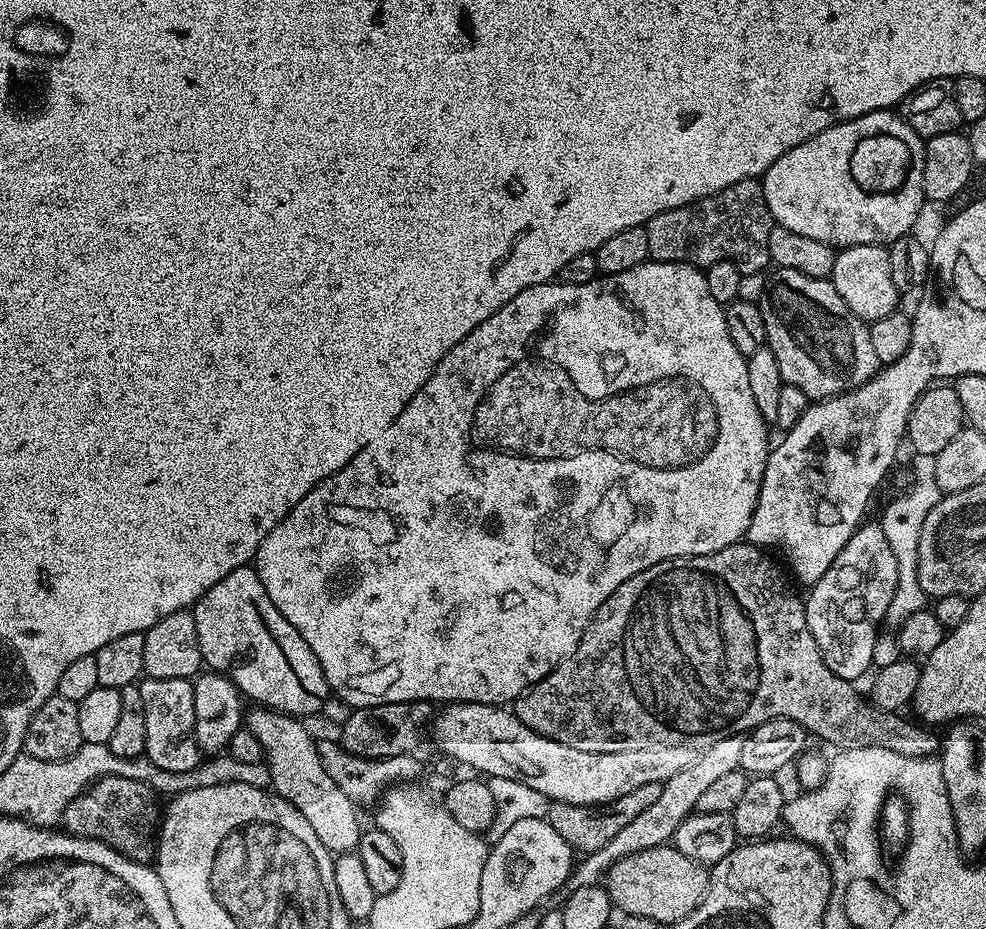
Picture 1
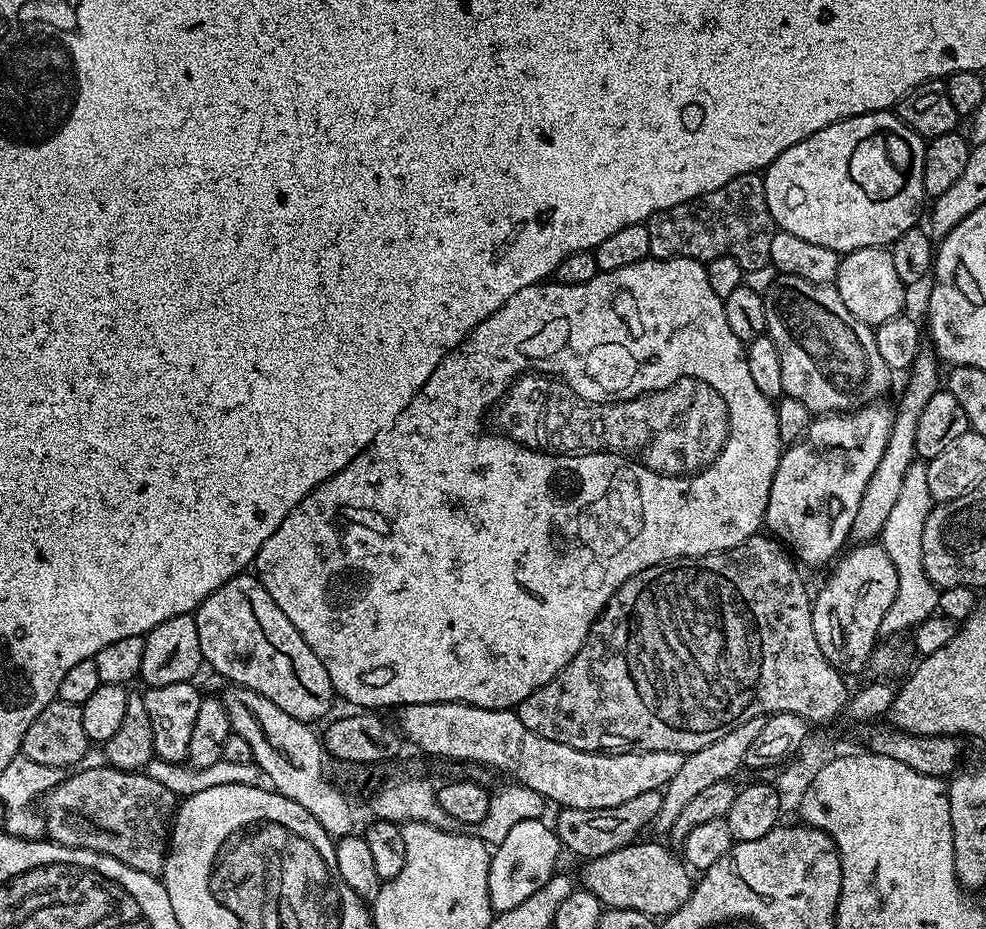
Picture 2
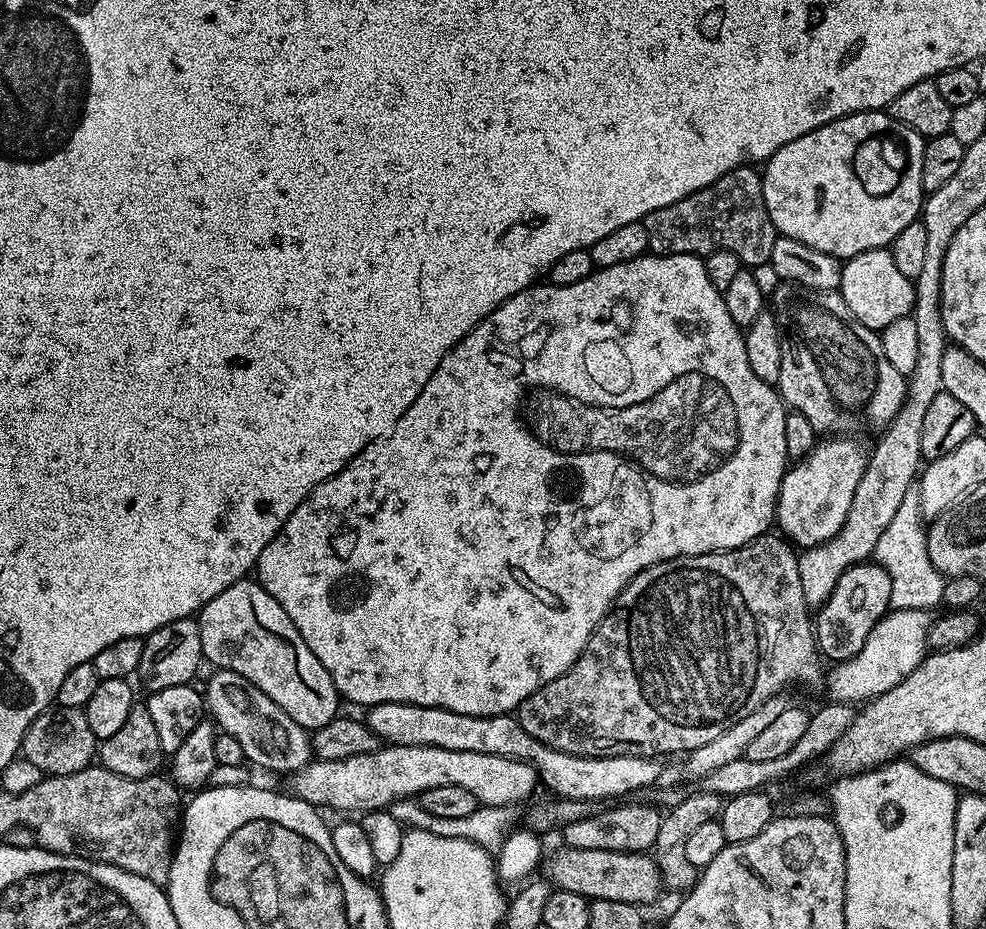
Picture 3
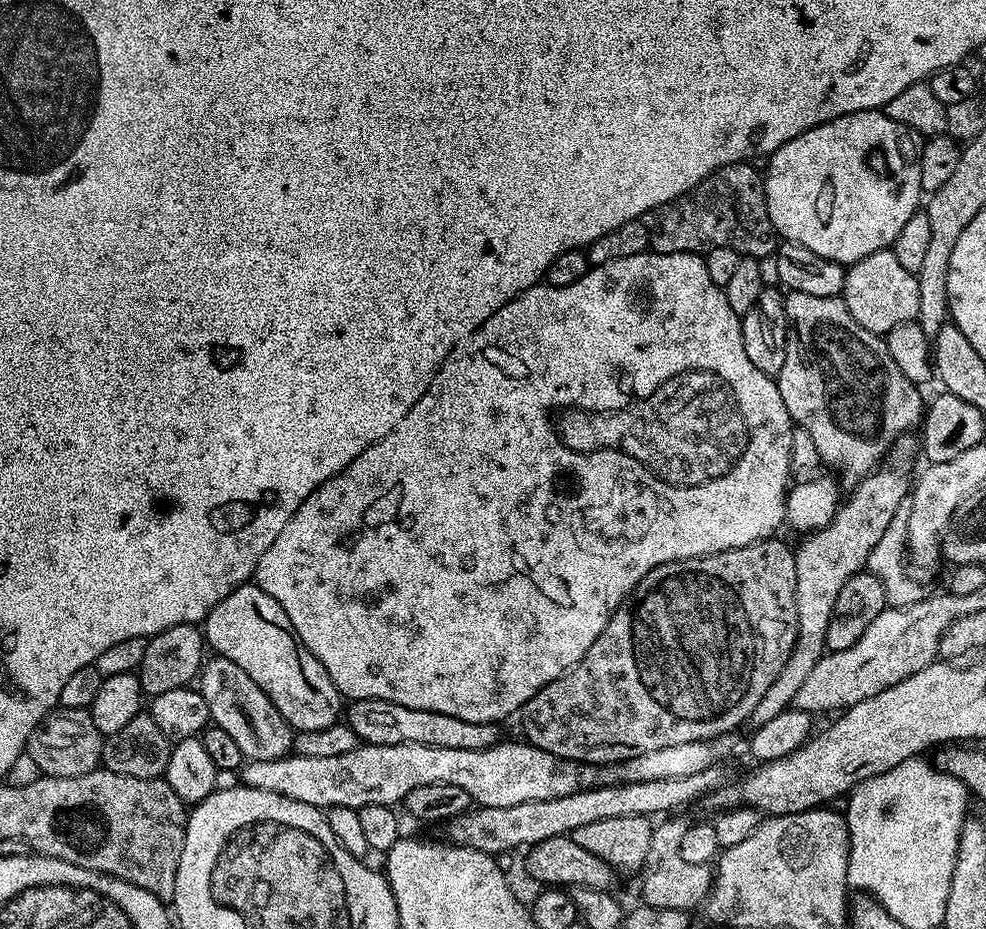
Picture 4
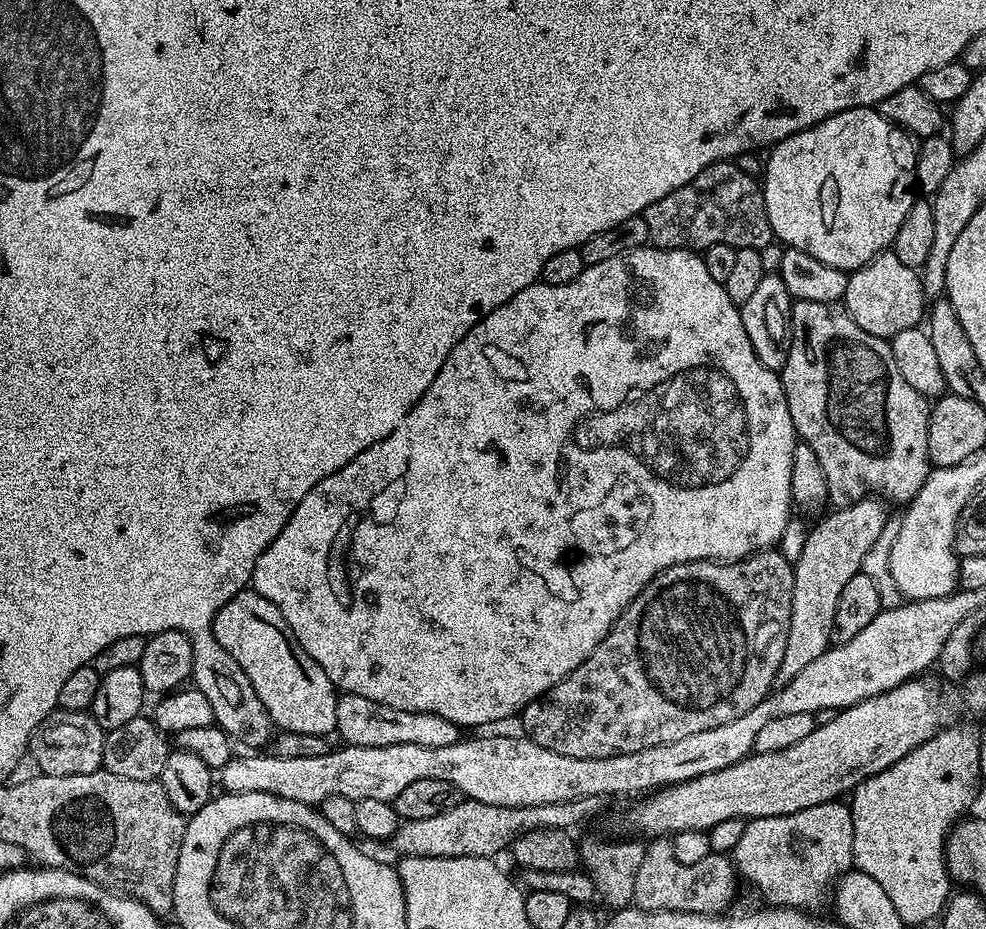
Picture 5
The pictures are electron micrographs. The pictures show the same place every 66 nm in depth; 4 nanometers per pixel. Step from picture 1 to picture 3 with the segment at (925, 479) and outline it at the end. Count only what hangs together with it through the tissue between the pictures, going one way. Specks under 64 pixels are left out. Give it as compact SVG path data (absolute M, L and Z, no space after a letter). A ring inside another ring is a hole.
M913 486L906 490L898 511L894 513L894 519L886 526L882 538L878 538L874 560L884 567L886 574L890 574L893 601L906 602L910 608L935 610L941 607L946 577L928 563L928 530L920 505L919 487Z

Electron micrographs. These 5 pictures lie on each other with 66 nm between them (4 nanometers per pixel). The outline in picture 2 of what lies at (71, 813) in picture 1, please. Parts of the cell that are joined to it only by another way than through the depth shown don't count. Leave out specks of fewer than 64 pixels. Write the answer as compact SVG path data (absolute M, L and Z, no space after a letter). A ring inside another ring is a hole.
M101 766L76 771L68 774L73 776L65 775L58 786L54 786L42 797L47 839L53 844L101 852L104 856L118 858L118 862L126 862L126 866L134 870L142 870L142 874L159 877L164 870L170 829L178 807L176 795L166 790L162 782L154 782L154 778L150 778L144 770L123 772L111 766Z

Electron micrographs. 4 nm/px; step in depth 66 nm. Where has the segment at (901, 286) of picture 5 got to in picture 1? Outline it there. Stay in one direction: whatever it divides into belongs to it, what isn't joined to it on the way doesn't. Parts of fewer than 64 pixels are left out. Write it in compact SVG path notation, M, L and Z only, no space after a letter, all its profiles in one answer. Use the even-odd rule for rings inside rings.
M859 244L839 249L830 279L842 302L846 302L857 318L865 322L886 318L886 314L897 311L899 304L896 303L902 300L902 293L894 286L894 278L890 274L888 248L883 244Z

